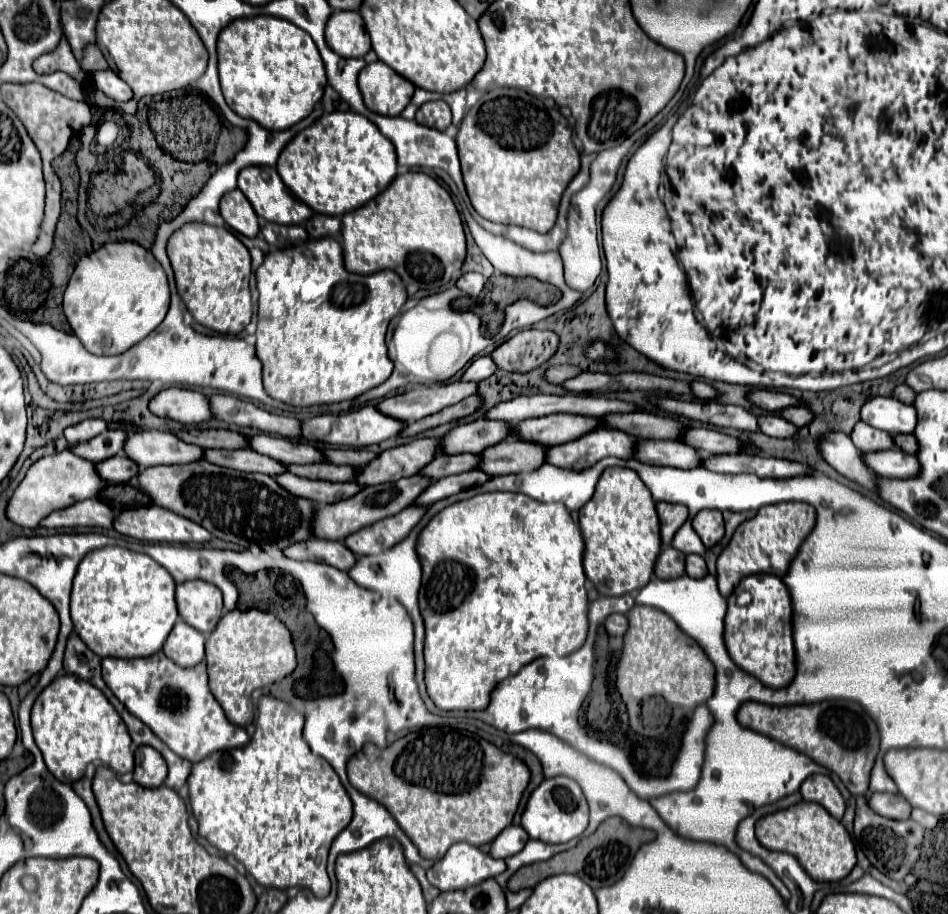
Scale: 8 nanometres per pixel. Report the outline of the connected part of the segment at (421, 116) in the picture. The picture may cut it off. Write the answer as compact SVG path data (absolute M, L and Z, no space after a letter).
M444 100L426 102L418 108L416 122L436 130L446 130L450 126L450 106Z

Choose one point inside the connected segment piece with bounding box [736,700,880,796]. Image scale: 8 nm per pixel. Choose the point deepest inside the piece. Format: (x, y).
(839, 735)

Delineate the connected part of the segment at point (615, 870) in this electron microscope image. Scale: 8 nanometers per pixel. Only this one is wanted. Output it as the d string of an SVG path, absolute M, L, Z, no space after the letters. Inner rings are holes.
M608 818L604 820L594 834L590 834L588 838L582 838L574 848L556 854L552 860L546 862L538 862L538 864L530 864L520 868L510 880L508 880L508 890L522 890L522 888L534 888L540 880L554 876L554 874L562 874L562 872L572 872L578 878L582 878L590 888L602 888L602 886L610 886L614 882L618 882L626 868L630 866L636 850L654 838L654 832L644 830L644 828L634 828L630 824L626 824L622 818Z

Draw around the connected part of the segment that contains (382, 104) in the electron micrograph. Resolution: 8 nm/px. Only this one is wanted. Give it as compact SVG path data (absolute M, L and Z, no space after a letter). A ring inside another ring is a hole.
M380 60L362 68L358 86L368 110L384 116L398 116L414 94L414 84Z

